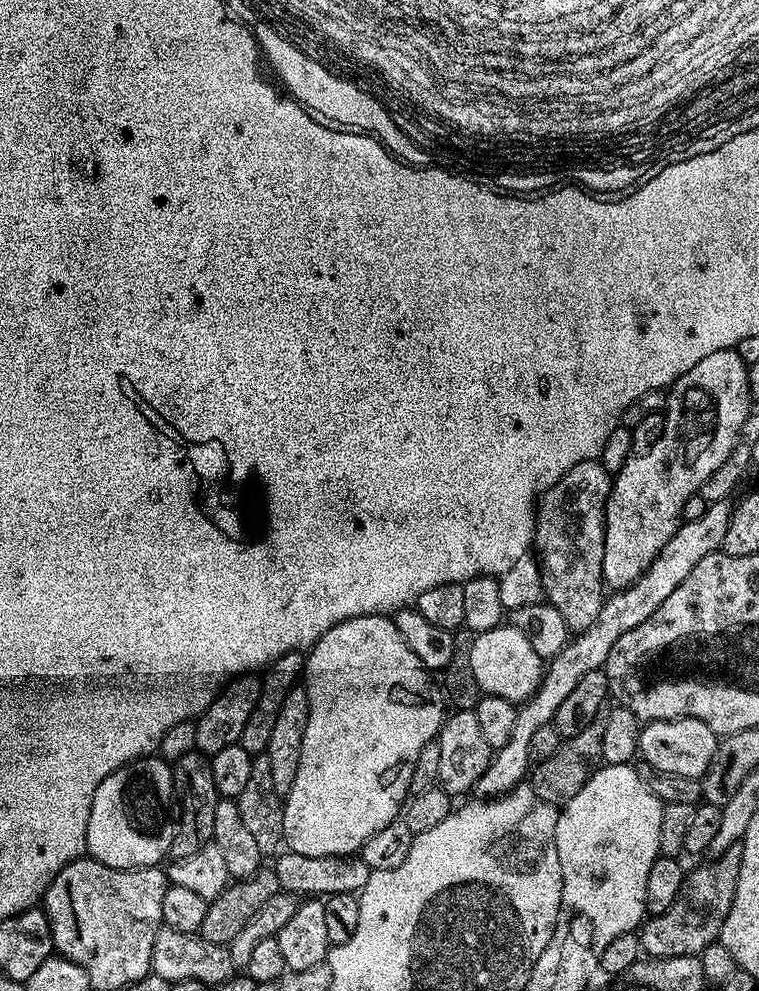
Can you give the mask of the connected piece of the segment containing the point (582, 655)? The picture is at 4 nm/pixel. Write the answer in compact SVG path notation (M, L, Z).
M728 500L714 502L709 504L702 518L684 520L641 576L627 588L613 591L605 599L598 618L594 618L594 626L590 626L585 632L573 635L561 652L547 661L535 692L517 707L510 742L495 749L488 769L482 774L482 778L478 778L474 789L477 797L503 796L529 775L530 765L534 760L531 754L531 739L534 738L535 732L542 726L553 723L558 706L562 705L586 674L603 669L610 650L614 650L614 642L618 642L622 634L634 630L634 626L642 626L642 622L646 622L646 618L650 618L650 614L654 614L654 610L658 610L658 606L662 606L662 602L666 602L666 598L674 594L674 590L686 578L686 574L690 574L690 570L694 570L694 566L698 566L698 562L706 558L706 554L723 549L726 528L730 526L733 509L733 505Z

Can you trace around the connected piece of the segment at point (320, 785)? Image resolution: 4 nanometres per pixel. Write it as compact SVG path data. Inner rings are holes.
M355 616L346 622L338 622L322 638L318 638L307 653L302 673L302 687L308 695L310 714L306 722L306 734L302 738L302 762L298 762L298 774L294 774L294 786L288 791L284 800L284 844L291 851L307 856L351 856L359 853L366 838L378 834L382 826L390 826L392 820L401 815L406 801L409 799L410 778L414 774L414 762L418 762L418 754L422 754L422 746L440 735L440 728L446 719L445 701L441 689L434 681L433 673L422 666L418 654L406 646L406 638L398 634L395 619L383 616Z

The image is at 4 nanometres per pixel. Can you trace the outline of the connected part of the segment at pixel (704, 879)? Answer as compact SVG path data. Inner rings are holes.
M743 843L735 844L726 850L726 854L711 859L710 864L704 864L693 872L691 869L685 875L682 890L678 890L678 898L674 898L670 910L645 919L638 932L645 957L661 960L675 956L699 956L706 946L719 941L722 922L726 922L726 914L730 914L734 890L738 890L743 849Z

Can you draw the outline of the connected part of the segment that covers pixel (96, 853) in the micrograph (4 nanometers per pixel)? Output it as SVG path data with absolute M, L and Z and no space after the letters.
M153 754L114 770L94 790L90 822L86 826L86 852L108 868L154 868L172 851L174 823L174 789L172 764Z

